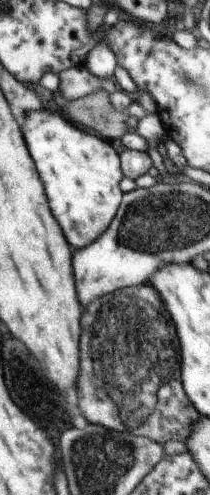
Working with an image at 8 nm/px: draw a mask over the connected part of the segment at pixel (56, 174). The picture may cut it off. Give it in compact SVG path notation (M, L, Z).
M48 109L24 113L26 117L22 129L26 129L26 145L30 145L34 161L38 161L38 173L42 173L42 185L50 213L70 245L86 247L104 233L116 215L122 195L118 181L123 174L118 167L118 155L108 143L88 135L88 131L78 131Z

